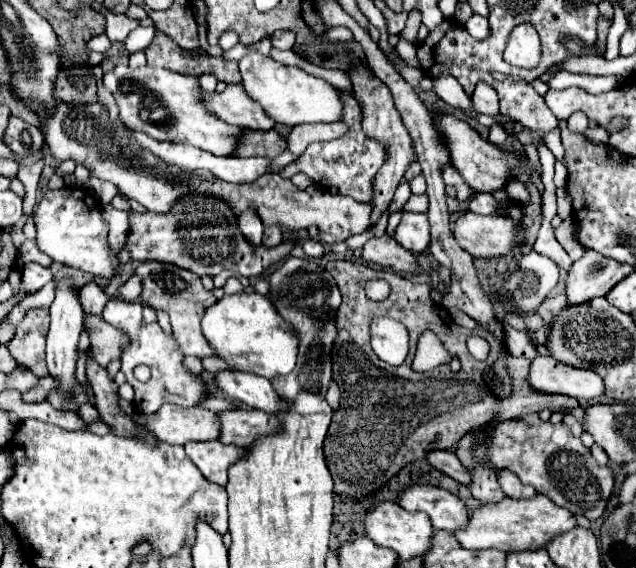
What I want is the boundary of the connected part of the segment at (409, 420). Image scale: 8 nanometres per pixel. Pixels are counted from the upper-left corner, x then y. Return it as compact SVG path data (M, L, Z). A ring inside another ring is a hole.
M333 260L325 268L335 278L343 294L343 302L335 318L339 336L333 344L333 380L341 388L341 404L333 414L325 438L325 458L335 482L335 492L363 498L379 490L407 462L427 456L431 448L455 446L465 432L483 426L489 420L509 420L513 416L523 416L525 412L541 412L543 408L553 412L565 408L565 414L569 414L579 406L577 400L567 396L545 396L533 392L529 384L525 384L525 368L529 366L529 360L507 356L499 338L485 328L467 330L457 326L441 304L431 302L429 284L413 282L391 270L375 270L367 264L351 260ZM369 280L385 280L391 286L391 294L381 302L369 300L365 296L365 284ZM377 316L399 320L409 332L409 356L401 366L385 364L381 358L377 358L369 344L369 328ZM423 330L435 332L443 346L449 352L455 352L463 364L459 372L451 372L445 364L423 374L417 374L411 368L415 346ZM471 334L485 336L489 342L491 352L487 362L477 362L469 354L465 340ZM501 358L507 360L507 370L511 376L521 376L521 384L513 384L515 388L509 398L495 398L483 380L481 368Z

